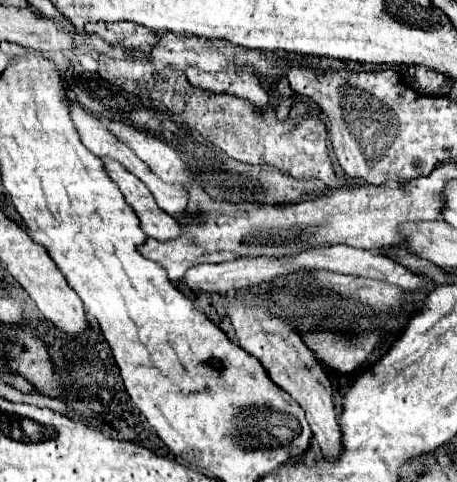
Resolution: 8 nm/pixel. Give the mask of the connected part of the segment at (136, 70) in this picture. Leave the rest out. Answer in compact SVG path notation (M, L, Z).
M119 22L119 24L91 24L84 27L87 32L97 32L105 40L125 40L131 48L137 48L135 58L123 58L113 60L111 68L105 68L107 72L101 72L101 76L109 82L119 86L125 92L137 92L137 94L149 94L153 102L163 102L171 112L181 116L191 128L199 130L201 136L211 142L213 146L227 152L231 158L247 164L269 164L277 170L283 170L285 174L291 174L297 180L309 180L319 178L327 188L339 190L339 186L347 186L347 182L337 180L333 172L333 162L329 164L329 150L327 150L327 128L319 118L317 104L311 104L313 116L279 122L275 118L275 106L269 102L267 112L263 112L261 118L255 116L257 106L253 106L247 100L229 96L229 94L213 94L207 90L193 88L183 72L177 70L163 70L161 78L153 76L153 64L147 60L147 50L155 44L153 30L144 26L135 26L131 22Z

